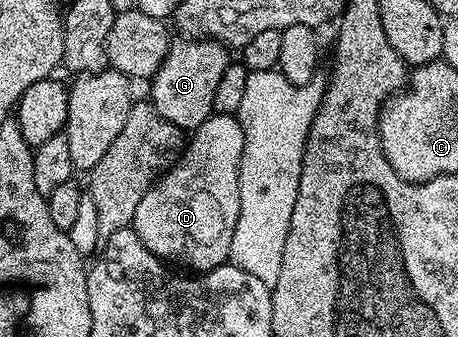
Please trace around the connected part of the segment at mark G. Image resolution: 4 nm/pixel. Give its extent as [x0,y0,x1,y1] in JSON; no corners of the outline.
[149,40,233,131]

